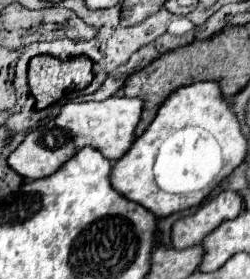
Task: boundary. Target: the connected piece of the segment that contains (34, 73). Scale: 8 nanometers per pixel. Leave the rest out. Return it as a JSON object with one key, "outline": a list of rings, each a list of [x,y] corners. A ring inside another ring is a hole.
{"outline":[[[39,55],[29,63],[27,83],[35,97],[35,107],[41,111],[59,101],[67,91],[85,89],[91,79],[93,63],[87,57],[73,57],[67,61]]]}

